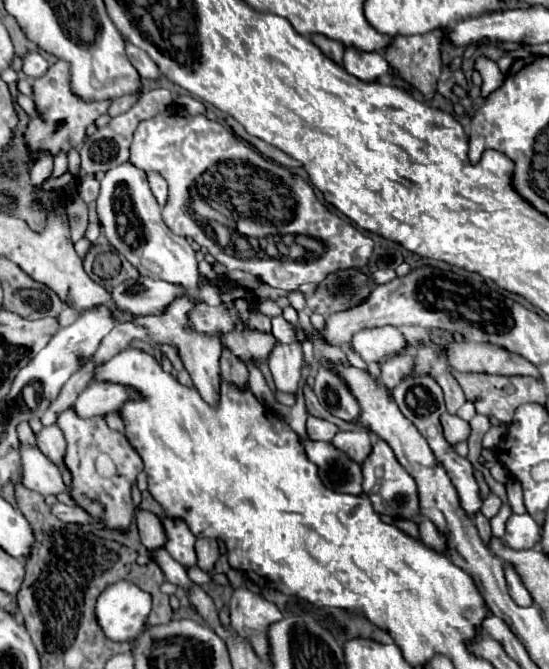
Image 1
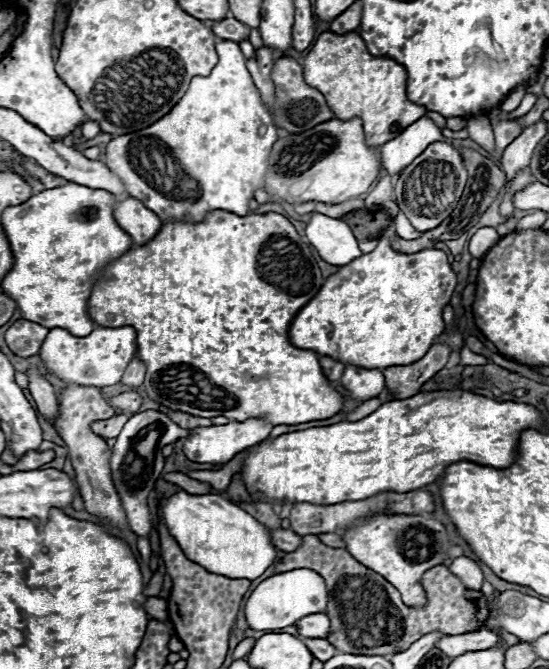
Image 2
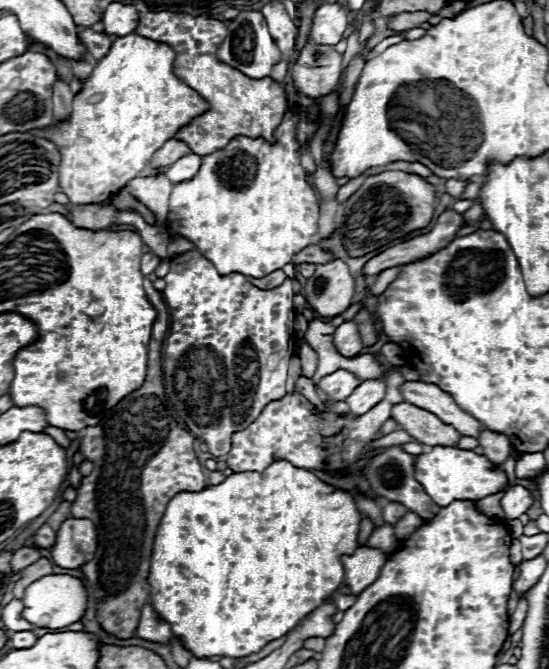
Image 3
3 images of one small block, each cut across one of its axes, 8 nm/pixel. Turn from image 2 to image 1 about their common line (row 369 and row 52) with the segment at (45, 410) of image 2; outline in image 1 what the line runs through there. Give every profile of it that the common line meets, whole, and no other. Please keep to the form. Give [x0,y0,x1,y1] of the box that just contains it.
[22,52,48,78]

